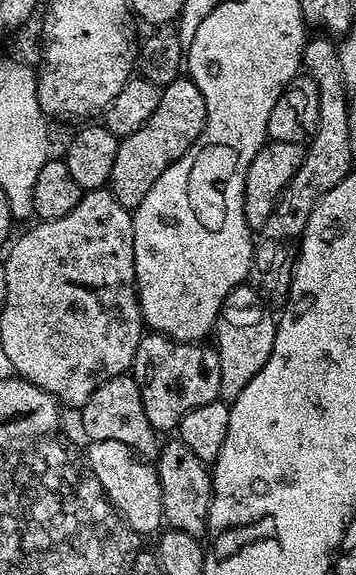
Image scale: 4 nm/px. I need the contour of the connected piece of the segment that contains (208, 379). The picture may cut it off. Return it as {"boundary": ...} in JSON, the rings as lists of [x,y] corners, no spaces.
{"boundary":[[[145,333],[138,344],[138,352],[134,352],[130,373],[142,392],[142,408],[146,408],[146,420],[150,420],[150,424],[158,432],[175,431],[179,427],[182,416],[186,416],[186,412],[194,408],[202,408],[202,404],[210,404],[220,398],[222,376],[218,356],[215,349],[208,344],[175,342],[172,338],[167,338],[165,334]]]}

